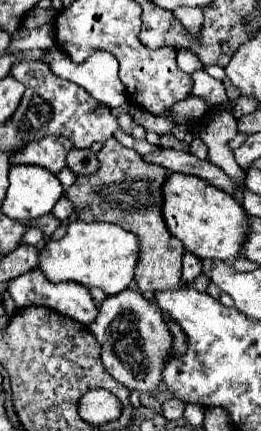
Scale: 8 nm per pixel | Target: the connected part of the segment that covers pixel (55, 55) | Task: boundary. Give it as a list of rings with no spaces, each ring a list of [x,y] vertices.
[[[53,47],[43,61],[55,71],[55,75],[77,83],[99,103],[105,103],[111,109],[127,103],[127,91],[119,79],[119,63],[111,53],[93,53],[87,61],[75,65],[69,55],[59,47]]]

